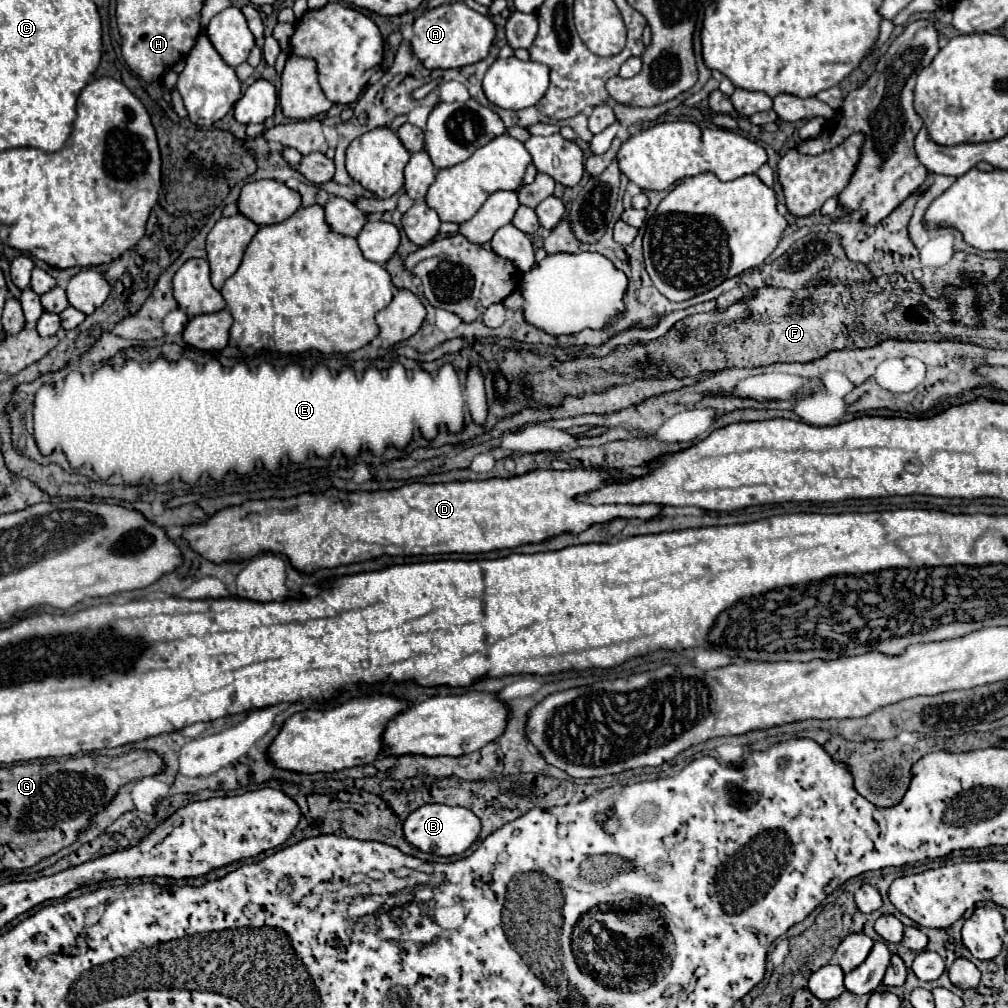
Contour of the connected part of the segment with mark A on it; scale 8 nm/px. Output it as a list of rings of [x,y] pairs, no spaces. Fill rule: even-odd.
[[[464,2],[442,4],[426,10],[412,24],[414,36],[410,38],[410,48],[414,56],[426,68],[462,68],[486,58],[492,40],[496,36],[494,22],[476,10],[470,10]]]

